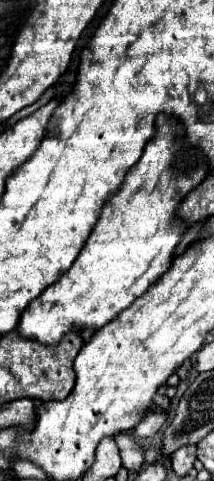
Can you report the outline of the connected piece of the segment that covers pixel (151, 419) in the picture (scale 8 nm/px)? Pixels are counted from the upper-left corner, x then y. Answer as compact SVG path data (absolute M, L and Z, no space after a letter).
M150 410L150 412L146 412L144 414L144 418L136 424L136 438L150 438L150 436L154 436L162 426L164 426L164 422L168 420L168 412L164 410L164 412L156 412L156 410Z

